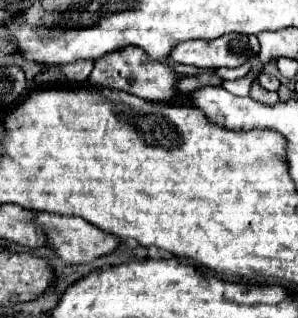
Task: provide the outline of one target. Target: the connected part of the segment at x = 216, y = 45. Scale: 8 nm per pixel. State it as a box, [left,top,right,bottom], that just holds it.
[171,34,251,70]

